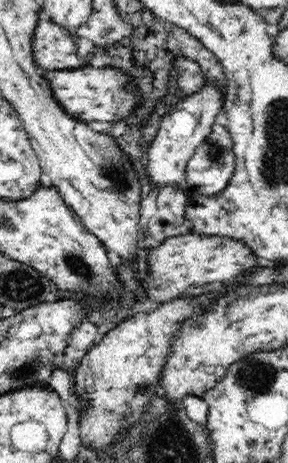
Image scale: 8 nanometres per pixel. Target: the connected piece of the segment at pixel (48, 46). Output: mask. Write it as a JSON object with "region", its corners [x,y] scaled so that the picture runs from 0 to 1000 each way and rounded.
{"region":[[[142,41],[118,80],[118,125],[156,158],[281,149],[344,127],[340,114],[274,119],[260,76],[181,41]]]}

